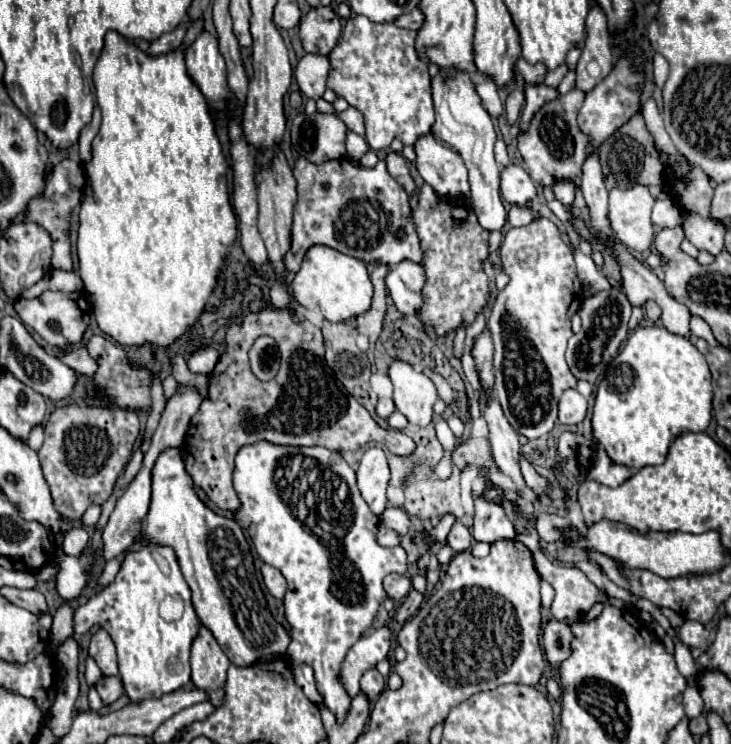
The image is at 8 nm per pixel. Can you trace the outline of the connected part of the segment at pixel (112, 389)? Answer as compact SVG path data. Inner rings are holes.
M92 335L88 341L84 341L84 347L98 363L96 373L96 385L104 387L104 395L114 399L120 407L130 407L136 411L144 411L150 407L150 371L134 371L128 365L128 357L120 345L114 345L112 341L104 339L102 335Z

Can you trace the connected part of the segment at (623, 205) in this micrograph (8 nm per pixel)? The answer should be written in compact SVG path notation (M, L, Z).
M644 185L610 191L610 221L614 235L634 251L646 251L652 245L652 205L654 199Z

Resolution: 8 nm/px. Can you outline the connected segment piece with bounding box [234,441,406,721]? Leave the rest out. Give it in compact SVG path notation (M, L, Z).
M268 441L246 445L236 455L234 489L242 501L242 507L236 511L236 521L240 527L248 527L248 535L262 561L276 567L288 581L284 609L290 623L292 643L286 657L292 665L312 665L324 705L336 713L338 721L342 721L350 707L350 697L338 681L340 665L348 649L362 637L376 617L378 605L386 595L382 579L388 573L406 571L406 551L402 547L382 547L376 541L380 519L368 509L368 503L356 485L354 467L348 465L338 451L326 447L282 447Z

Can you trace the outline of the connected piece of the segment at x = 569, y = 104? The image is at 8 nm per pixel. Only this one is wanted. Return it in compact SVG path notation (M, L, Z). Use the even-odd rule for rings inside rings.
M572 89L566 95L560 95L554 101L542 105L532 117L528 129L520 133L518 151L528 167L532 181L538 187L552 187L556 181L562 179L580 185L582 165L588 159L588 153L592 153L590 137L584 135L576 123L576 115L582 103L584 103L584 91Z

